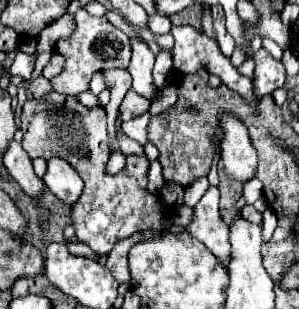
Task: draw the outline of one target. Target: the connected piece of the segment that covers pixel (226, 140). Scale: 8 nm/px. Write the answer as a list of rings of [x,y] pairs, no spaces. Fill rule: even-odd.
[[[225,114],[221,118],[223,140],[221,140],[221,160],[229,180],[247,182],[257,170],[257,152],[249,140],[245,124],[235,114]]]

